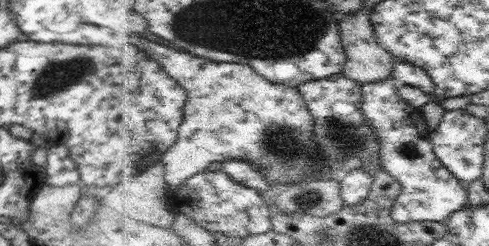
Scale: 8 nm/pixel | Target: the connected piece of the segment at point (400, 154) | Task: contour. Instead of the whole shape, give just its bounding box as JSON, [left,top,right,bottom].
[363,78,469,223]

